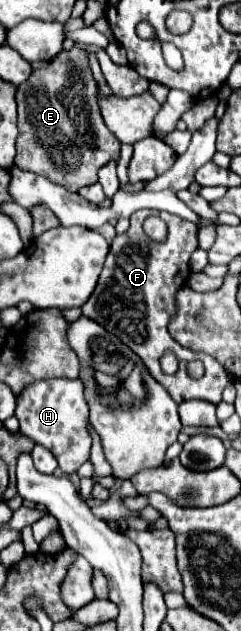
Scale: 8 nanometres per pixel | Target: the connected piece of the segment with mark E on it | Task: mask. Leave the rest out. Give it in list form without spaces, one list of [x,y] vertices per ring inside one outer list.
[[[74,47],[72,51],[60,51],[44,69],[34,71],[30,79],[18,87],[16,103],[20,131],[16,141],[16,167],[40,173],[52,183],[60,183],[66,189],[78,191],[80,187],[96,183],[100,167],[104,167],[108,161],[120,159],[120,141],[112,135],[112,131],[104,125],[104,119],[100,117],[100,109],[96,103],[96,83],[88,67],[88,55],[84,49]]]

